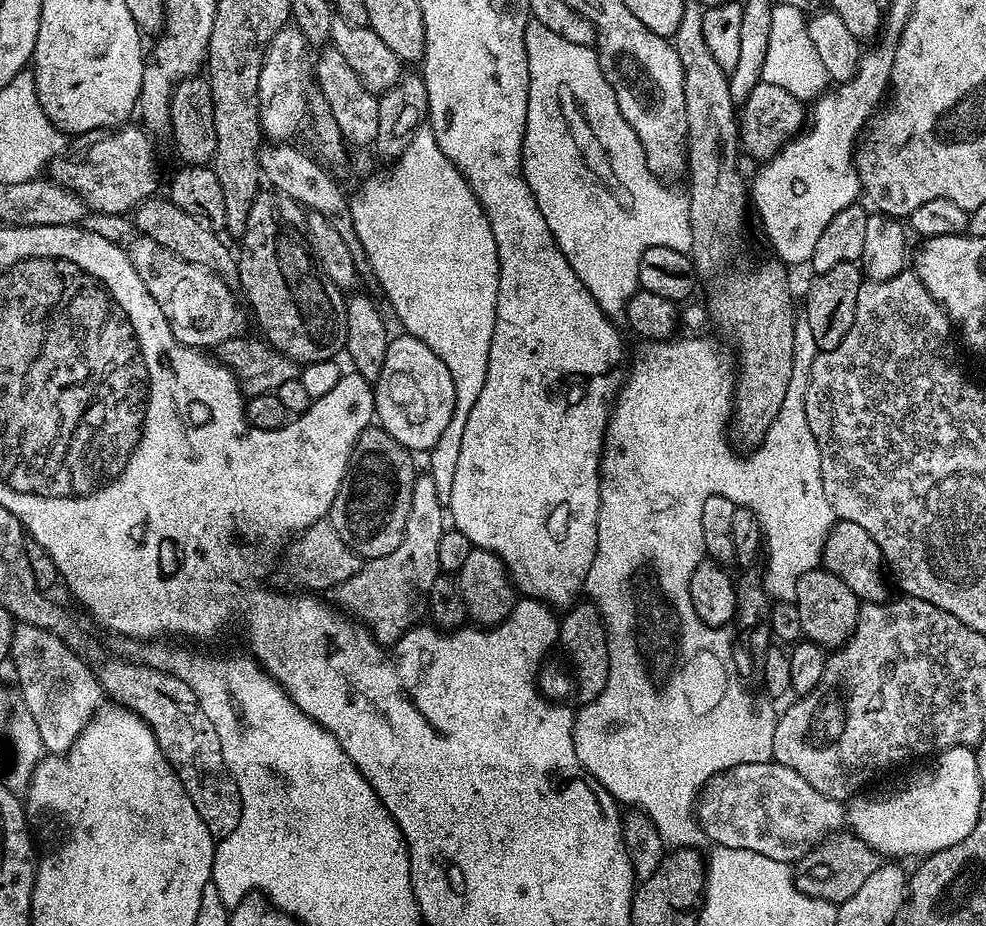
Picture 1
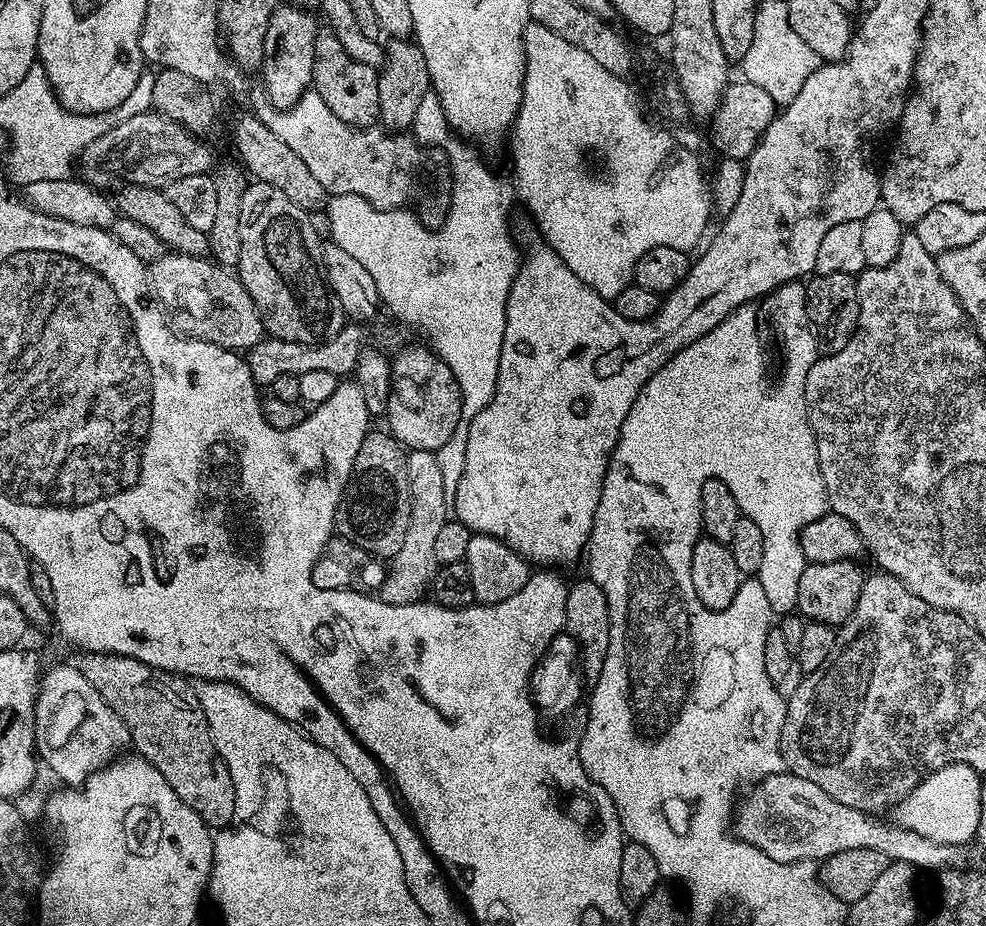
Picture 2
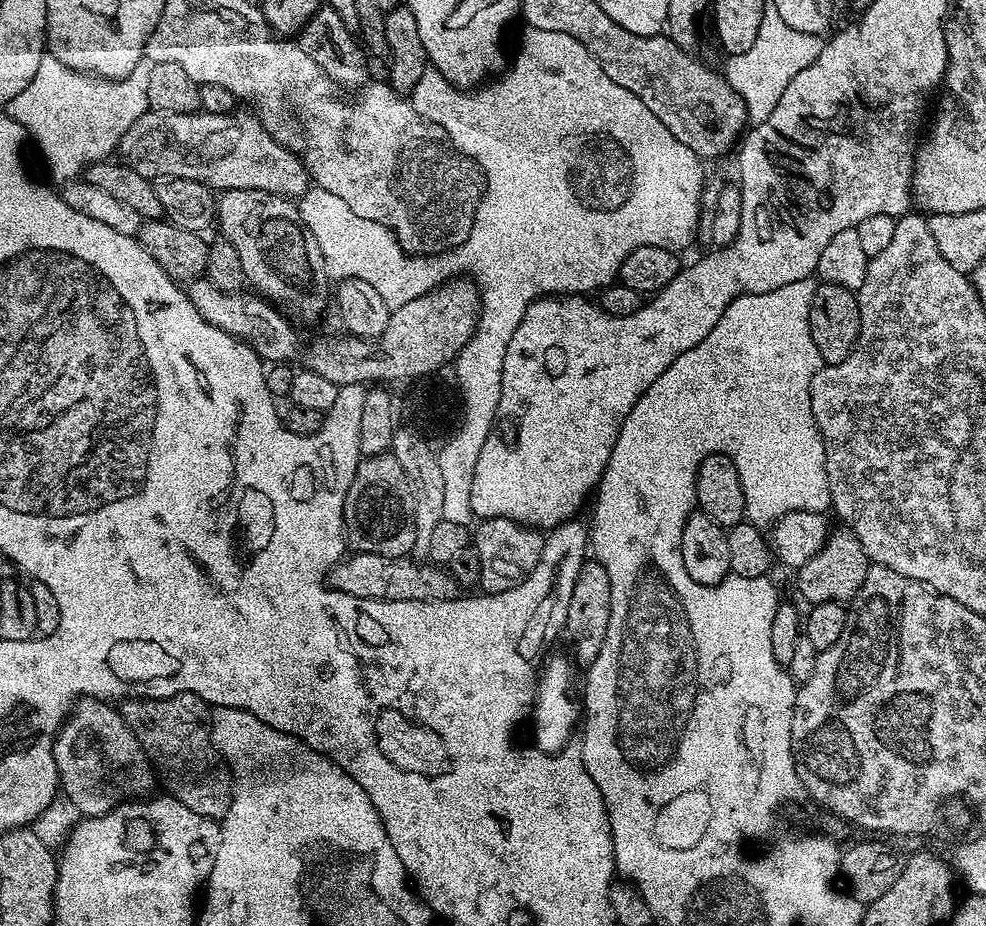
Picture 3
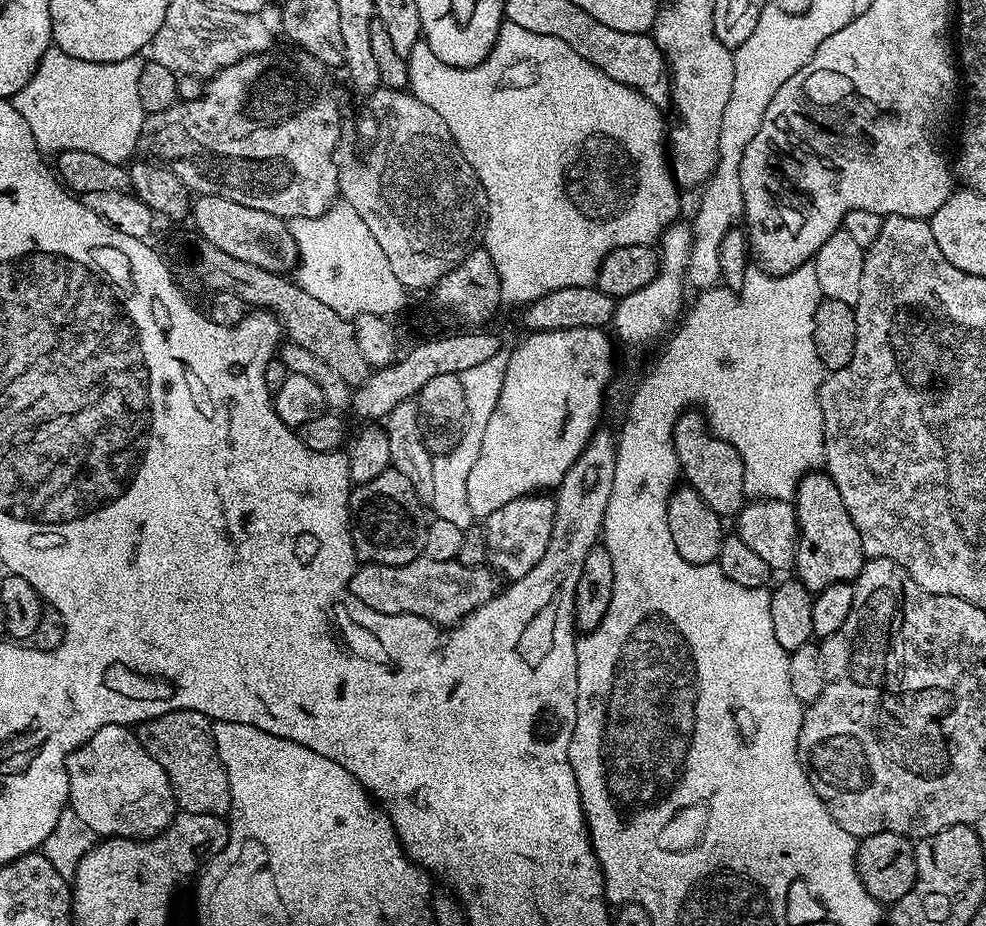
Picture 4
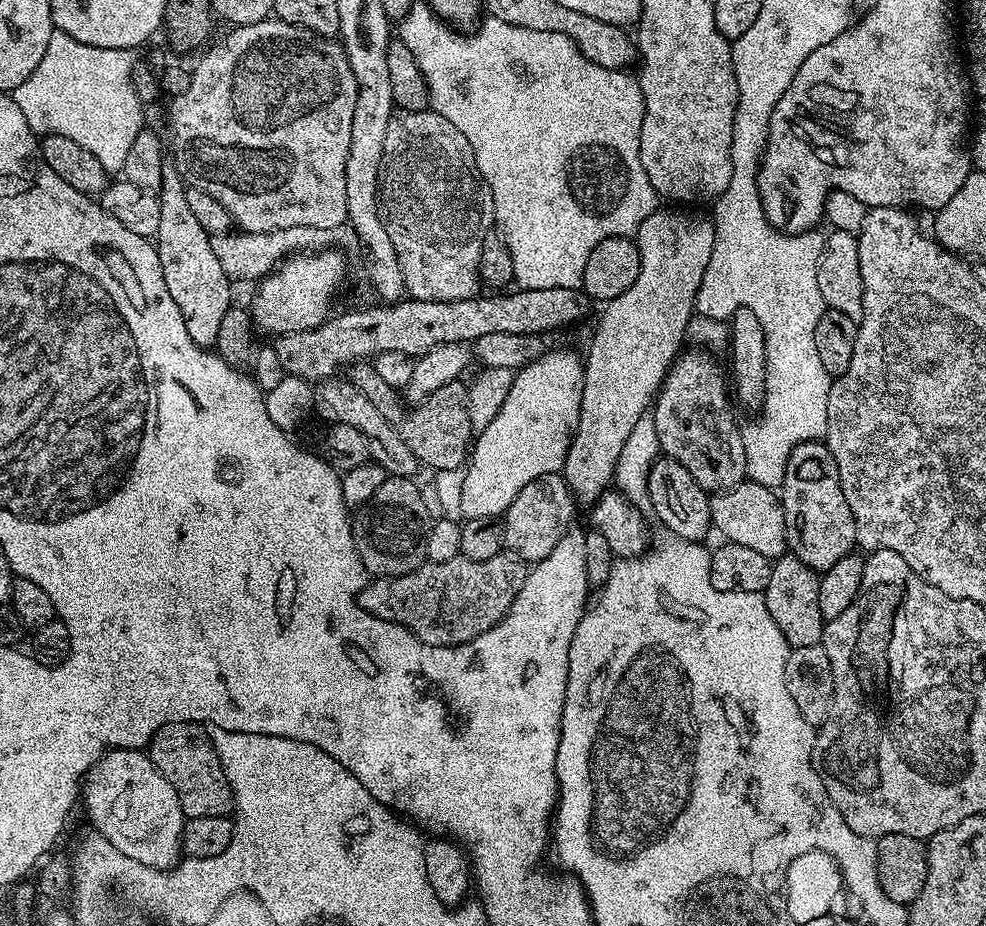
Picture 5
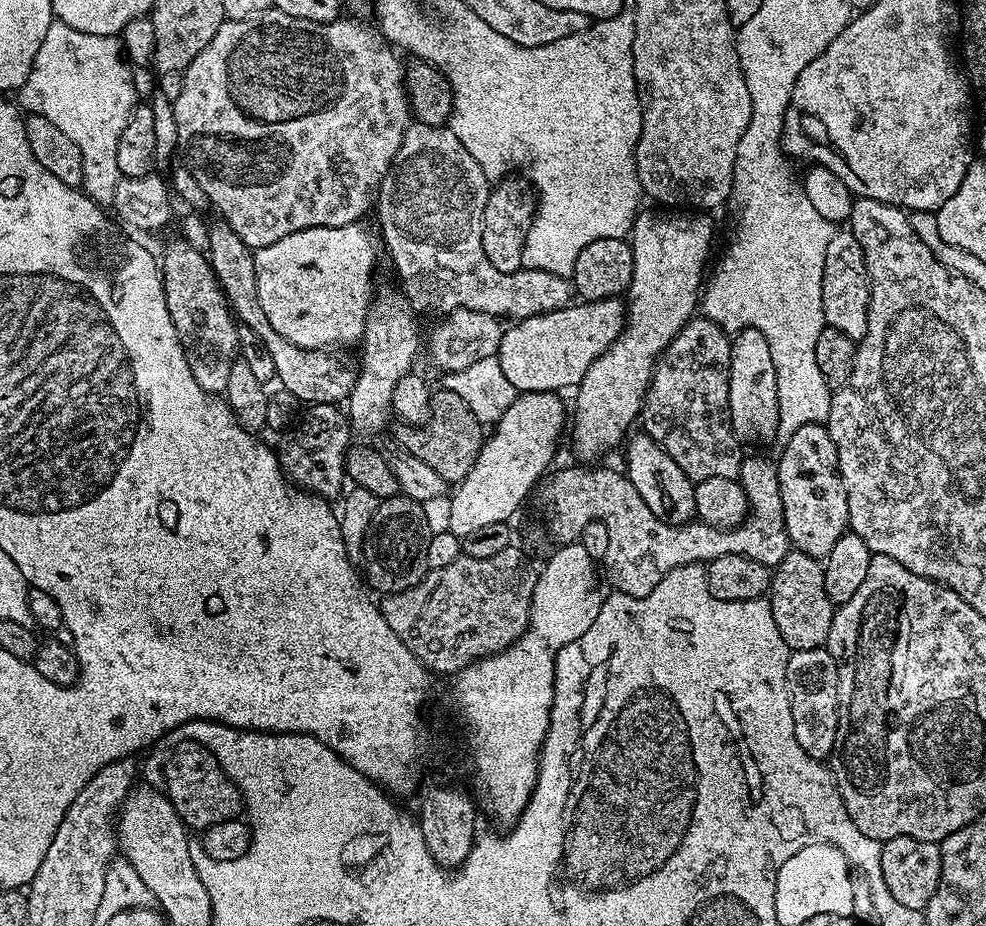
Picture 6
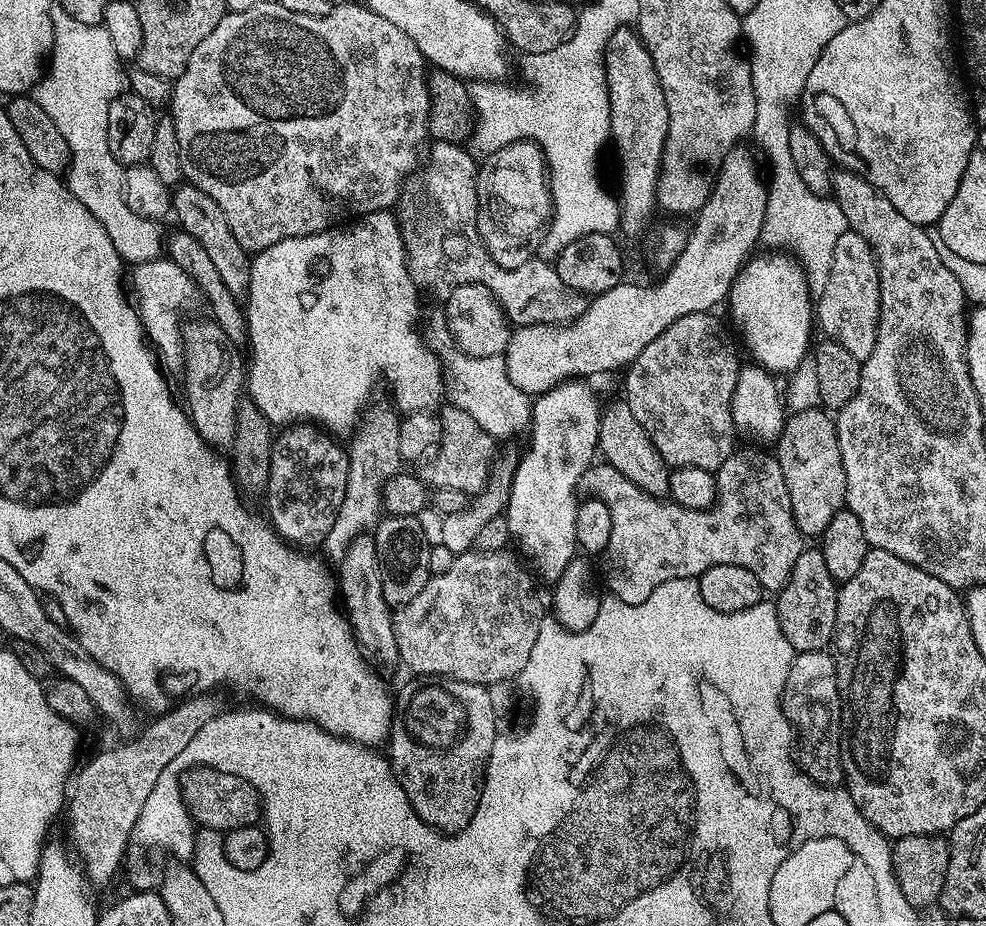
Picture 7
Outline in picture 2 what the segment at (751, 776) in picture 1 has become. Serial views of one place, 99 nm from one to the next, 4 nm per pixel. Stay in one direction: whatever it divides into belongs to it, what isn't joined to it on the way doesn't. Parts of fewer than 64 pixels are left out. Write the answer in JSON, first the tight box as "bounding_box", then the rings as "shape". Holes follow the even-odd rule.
{"bounding_box":[734,772,961,870],"shape":[[[776,772],[755,781],[749,788],[752,789],[739,797],[734,808],[734,835],[762,850],[766,858],[774,858],[774,862],[823,862],[842,850],[866,848],[886,854],[889,861],[906,862],[917,870],[950,870],[959,865],[956,863],[960,860],[961,849],[957,845],[922,838],[922,834],[901,828],[894,822],[883,824],[880,818],[830,798],[826,790],[806,778],[798,778],[793,772]]]}

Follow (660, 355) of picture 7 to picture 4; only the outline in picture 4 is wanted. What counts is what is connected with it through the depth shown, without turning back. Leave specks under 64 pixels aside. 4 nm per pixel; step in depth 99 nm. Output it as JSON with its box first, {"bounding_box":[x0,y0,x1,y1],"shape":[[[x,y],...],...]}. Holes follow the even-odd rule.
{"bounding_box":[672,410,746,518],"shape":[[[685,410],[676,417],[672,441],[683,479],[688,479],[685,480],[687,487],[693,488],[702,502],[706,502],[706,506],[710,506],[710,510],[717,512],[721,518],[735,517],[746,503],[743,462],[736,447],[715,436],[707,420],[696,410]]]}

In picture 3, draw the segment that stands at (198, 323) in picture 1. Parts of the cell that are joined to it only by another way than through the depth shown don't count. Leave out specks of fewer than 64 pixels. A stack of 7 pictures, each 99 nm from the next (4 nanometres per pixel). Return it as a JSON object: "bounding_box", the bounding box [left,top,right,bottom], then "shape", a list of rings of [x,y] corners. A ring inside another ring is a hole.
{"bounding_box":[187,278,302,363],"shape":[[[206,278],[191,281],[187,289],[189,300],[198,310],[198,314],[210,322],[210,326],[218,326],[218,330],[226,330],[235,340],[248,344],[259,354],[261,361],[289,363],[295,355],[299,355],[302,343],[298,338],[295,325],[276,306],[256,294],[247,296],[247,291],[223,292],[213,286]]]}

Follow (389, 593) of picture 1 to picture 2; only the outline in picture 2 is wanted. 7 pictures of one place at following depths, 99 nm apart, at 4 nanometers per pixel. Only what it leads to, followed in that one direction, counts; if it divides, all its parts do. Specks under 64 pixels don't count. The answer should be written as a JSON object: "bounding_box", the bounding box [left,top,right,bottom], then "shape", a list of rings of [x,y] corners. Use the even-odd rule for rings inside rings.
{"bounding_box":[378,451,450,604],"shape":[[[409,451],[406,455],[406,478],[410,498],[410,526],[406,530],[406,542],[396,556],[391,557],[392,569],[378,591],[379,599],[387,604],[414,604],[425,599],[431,582],[436,577],[437,562],[434,542],[438,530],[450,519],[450,502],[442,483],[435,451]]]}

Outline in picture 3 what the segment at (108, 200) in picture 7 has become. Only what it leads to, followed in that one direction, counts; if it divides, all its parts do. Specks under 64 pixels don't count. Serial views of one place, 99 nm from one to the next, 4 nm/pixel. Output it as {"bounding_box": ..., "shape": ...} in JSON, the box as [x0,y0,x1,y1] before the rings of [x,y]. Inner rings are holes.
{"bounding_box":[6,54,152,182],"shape":[[[45,54],[42,62],[38,62],[38,71],[34,79],[21,90],[6,106],[7,114],[14,118],[22,127],[25,133],[36,143],[48,172],[56,180],[71,182],[87,169],[89,164],[97,164],[100,160],[109,159],[119,149],[122,138],[138,118],[142,118],[149,112],[148,93],[150,87],[150,70],[152,61],[145,58],[139,60],[121,80],[103,80],[101,76],[89,76],[86,72],[76,72],[74,69],[58,62],[50,54]]]}

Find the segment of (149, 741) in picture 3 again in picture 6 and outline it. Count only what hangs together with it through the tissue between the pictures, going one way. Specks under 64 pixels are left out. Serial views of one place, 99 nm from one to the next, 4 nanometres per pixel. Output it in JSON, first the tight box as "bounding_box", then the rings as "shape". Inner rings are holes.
{"bounding_box":[164,745,239,830],"shape":[[[178,745],[171,749],[168,761],[164,764],[164,784],[168,801],[180,815],[189,829],[207,830],[223,820],[234,820],[239,817],[238,790],[228,784],[219,769],[215,768],[211,756],[192,745]]]}

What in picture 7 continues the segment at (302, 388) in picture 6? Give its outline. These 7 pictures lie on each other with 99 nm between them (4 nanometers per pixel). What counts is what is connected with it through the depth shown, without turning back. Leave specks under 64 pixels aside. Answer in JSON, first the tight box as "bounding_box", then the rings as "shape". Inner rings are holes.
{"bounding_box":[172,182,252,298],"shape":[[[184,182],[172,192],[172,212],[180,219],[179,227],[183,232],[193,235],[197,242],[202,242],[206,255],[213,260],[218,274],[222,274],[226,290],[230,290],[230,294],[237,298],[247,297],[252,256],[241,246],[238,238],[234,238],[234,230],[230,230],[230,222],[226,222],[222,206],[218,206],[210,194],[198,190],[198,186]]]}

